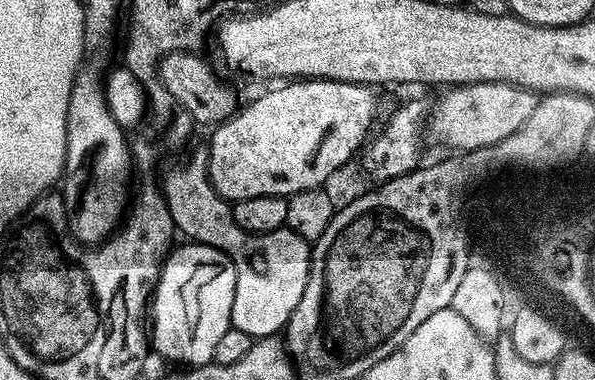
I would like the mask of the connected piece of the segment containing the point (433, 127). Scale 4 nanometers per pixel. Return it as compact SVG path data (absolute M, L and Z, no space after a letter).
M465 83L452 86L429 111L429 131L439 135L443 143L448 143L451 147L456 147L456 152L470 153L485 147L490 147L492 143L500 143L509 133L517 133L521 125L529 118L529 113L536 109L539 97L536 92L526 90L524 87L515 87L512 83Z

